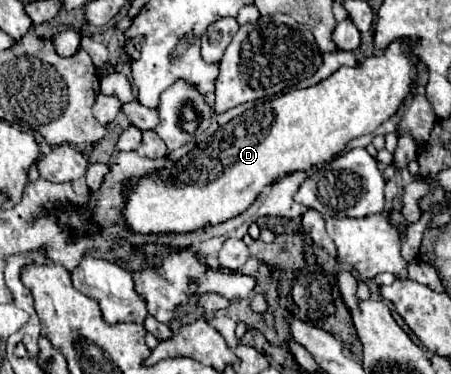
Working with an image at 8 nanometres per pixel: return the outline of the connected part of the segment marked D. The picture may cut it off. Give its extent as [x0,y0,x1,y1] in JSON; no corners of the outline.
[123,42,415,234]

